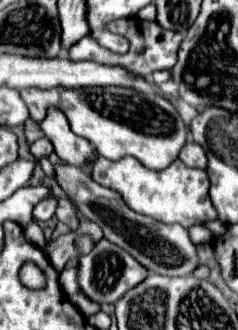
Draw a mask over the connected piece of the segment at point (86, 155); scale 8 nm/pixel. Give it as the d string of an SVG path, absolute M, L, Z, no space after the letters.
M47 108L47 116L43 118L43 122L39 122L39 126L43 134L53 142L55 152L65 164L81 166L83 162L95 158L93 146L71 132L69 120L67 116L63 116L63 112L59 112L59 108Z

